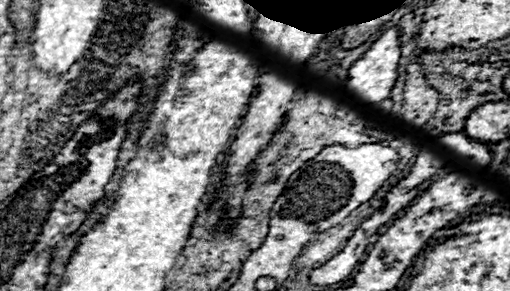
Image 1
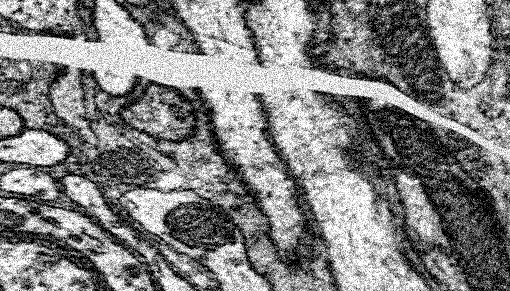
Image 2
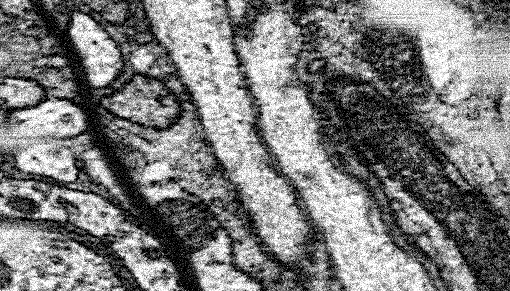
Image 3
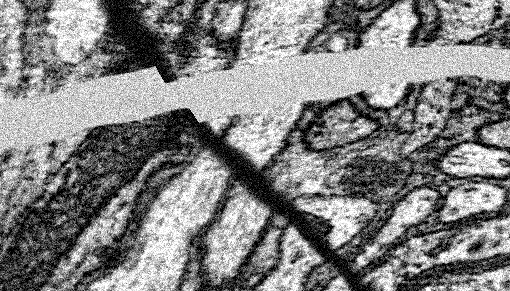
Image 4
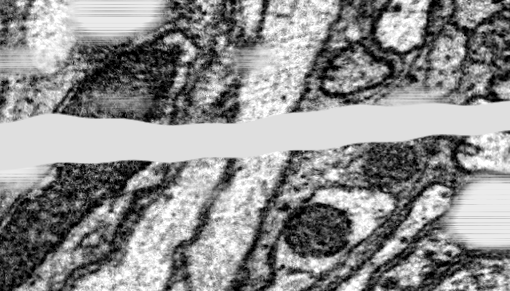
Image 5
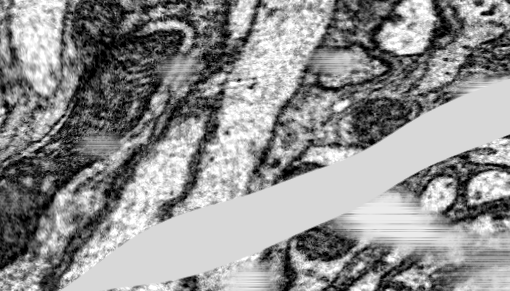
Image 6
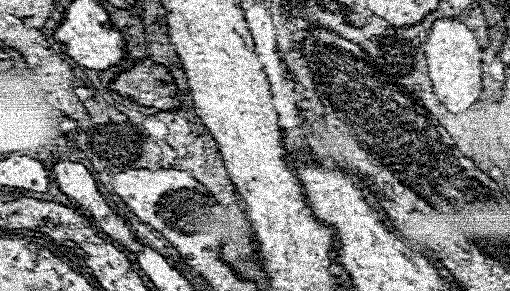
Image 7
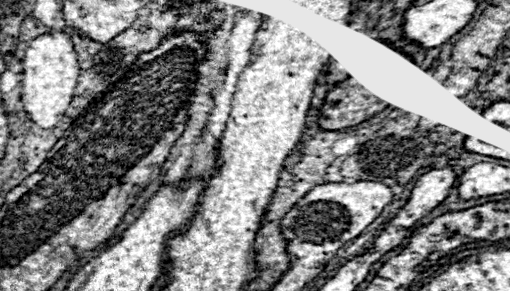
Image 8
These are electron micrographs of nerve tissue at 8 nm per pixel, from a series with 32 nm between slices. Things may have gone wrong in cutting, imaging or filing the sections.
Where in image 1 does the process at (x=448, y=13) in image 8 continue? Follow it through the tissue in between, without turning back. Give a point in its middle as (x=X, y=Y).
(x=371, y=78)

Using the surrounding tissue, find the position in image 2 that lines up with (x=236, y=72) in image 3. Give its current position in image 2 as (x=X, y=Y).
(x=253, y=54)

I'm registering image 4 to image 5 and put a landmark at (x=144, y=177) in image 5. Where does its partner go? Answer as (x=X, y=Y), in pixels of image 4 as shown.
(x=165, y=160)

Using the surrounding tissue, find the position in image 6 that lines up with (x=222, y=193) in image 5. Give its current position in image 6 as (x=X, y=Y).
(x=208, y=145)

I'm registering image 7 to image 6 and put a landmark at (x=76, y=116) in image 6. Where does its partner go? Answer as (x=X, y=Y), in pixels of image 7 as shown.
(x=428, y=128)

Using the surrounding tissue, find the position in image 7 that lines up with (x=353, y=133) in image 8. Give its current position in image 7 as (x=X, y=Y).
(x=144, y=114)

